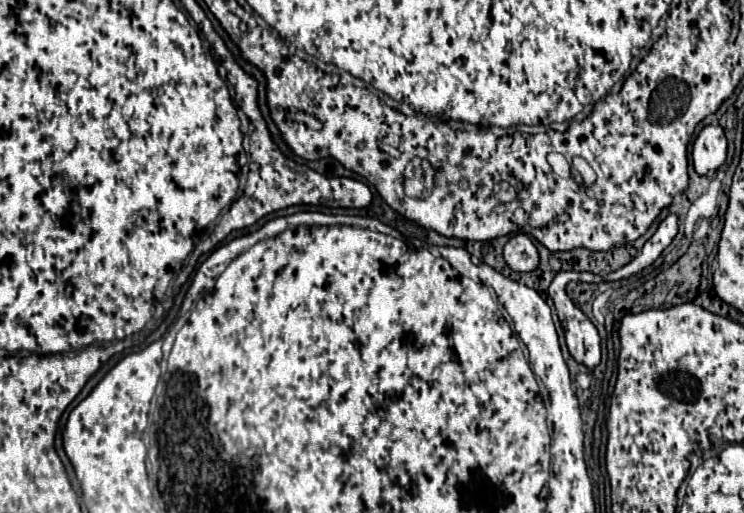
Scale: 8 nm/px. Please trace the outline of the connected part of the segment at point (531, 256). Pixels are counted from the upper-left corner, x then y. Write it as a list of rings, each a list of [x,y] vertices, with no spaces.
[[[526,233],[514,235],[504,245],[504,261],[512,271],[534,271],[538,267],[538,251]]]

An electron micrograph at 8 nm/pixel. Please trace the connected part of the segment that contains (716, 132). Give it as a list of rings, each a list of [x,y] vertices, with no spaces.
[[[708,125],[694,141],[692,161],[698,175],[710,175],[726,161],[726,137],[720,125]]]

